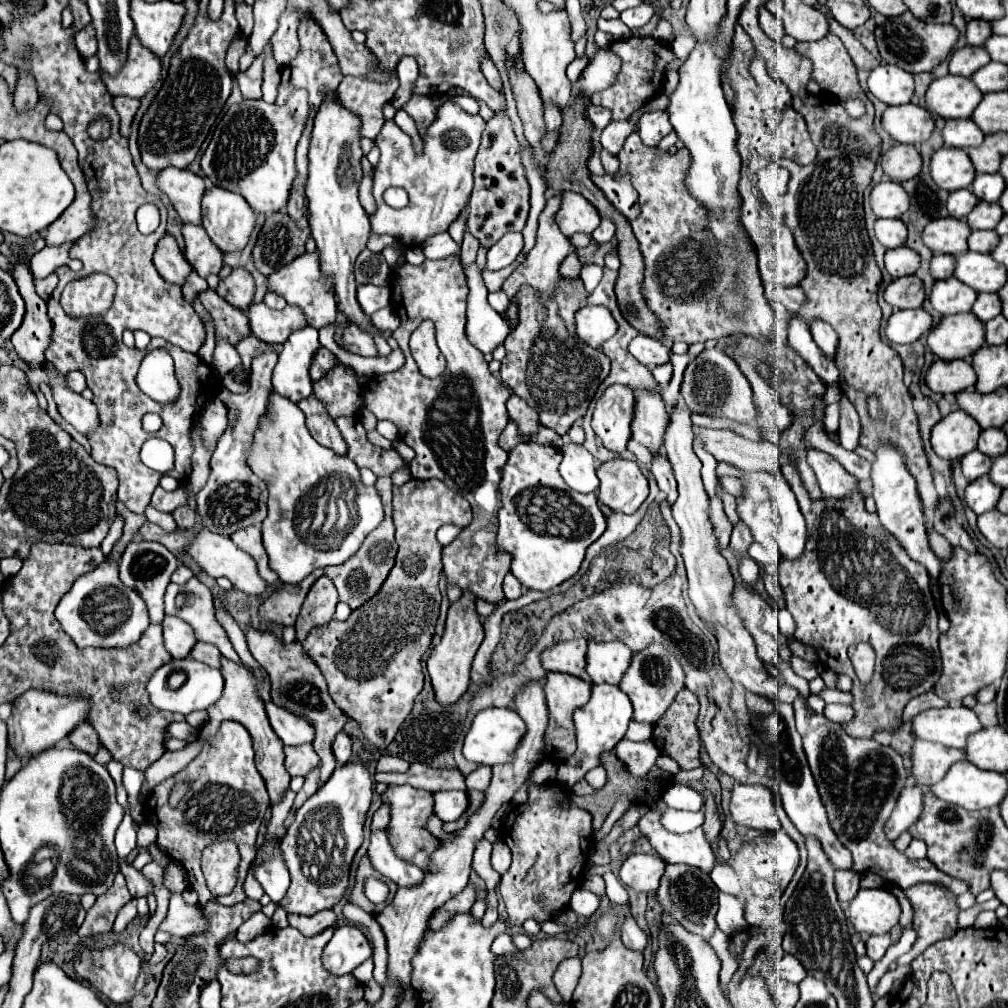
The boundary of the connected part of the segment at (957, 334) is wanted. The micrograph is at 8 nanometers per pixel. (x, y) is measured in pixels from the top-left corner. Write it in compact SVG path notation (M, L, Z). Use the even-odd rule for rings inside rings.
M970 314L944 316L942 322L930 330L928 346L942 360L968 358L984 346L984 324Z

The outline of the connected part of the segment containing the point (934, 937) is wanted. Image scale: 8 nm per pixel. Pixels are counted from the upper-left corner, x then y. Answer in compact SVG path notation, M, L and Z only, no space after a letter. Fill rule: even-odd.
M922 882L922 884L914 884L906 890L906 896L910 898L912 906L914 906L914 930L916 930L916 942L912 946L910 952L902 954L898 958L898 966L908 966L916 956L920 956L930 944L944 940L948 936L952 936L958 930L956 918L958 918L958 904L956 904L956 894L952 894L950 890L946 890L942 884L930 884L930 882Z

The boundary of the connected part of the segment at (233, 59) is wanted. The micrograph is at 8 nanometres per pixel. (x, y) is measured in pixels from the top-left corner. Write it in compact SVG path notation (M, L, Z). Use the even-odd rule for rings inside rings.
M238 34L234 40L232 40L232 44L230 44L230 48L228 48L228 52L226 52L226 66L228 66L228 70L230 72L238 72L238 58L242 56L246 52L246 38L242 36L242 34Z

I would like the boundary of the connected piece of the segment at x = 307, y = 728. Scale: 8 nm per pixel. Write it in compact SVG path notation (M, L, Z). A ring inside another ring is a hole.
M272 702L266 704L266 712L274 732L280 736L280 740L286 746L300 746L300 744L314 742L314 726L308 720L290 714Z

